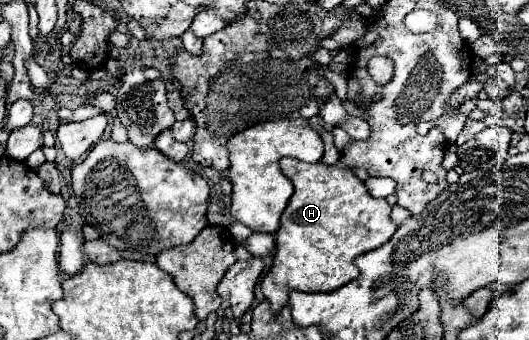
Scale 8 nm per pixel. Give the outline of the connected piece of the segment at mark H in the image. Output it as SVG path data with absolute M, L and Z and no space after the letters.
M281 158L279 162L283 174L293 182L295 192L281 216L281 228L275 234L275 258L271 270L261 282L265 298L271 302L271 310L279 312L287 304L287 292L333 292L343 284L359 276L355 258L383 246L395 234L397 226L391 222L391 206L383 198L373 198L365 184L355 176L355 172L343 164L327 166L323 162L305 164L295 158Z

